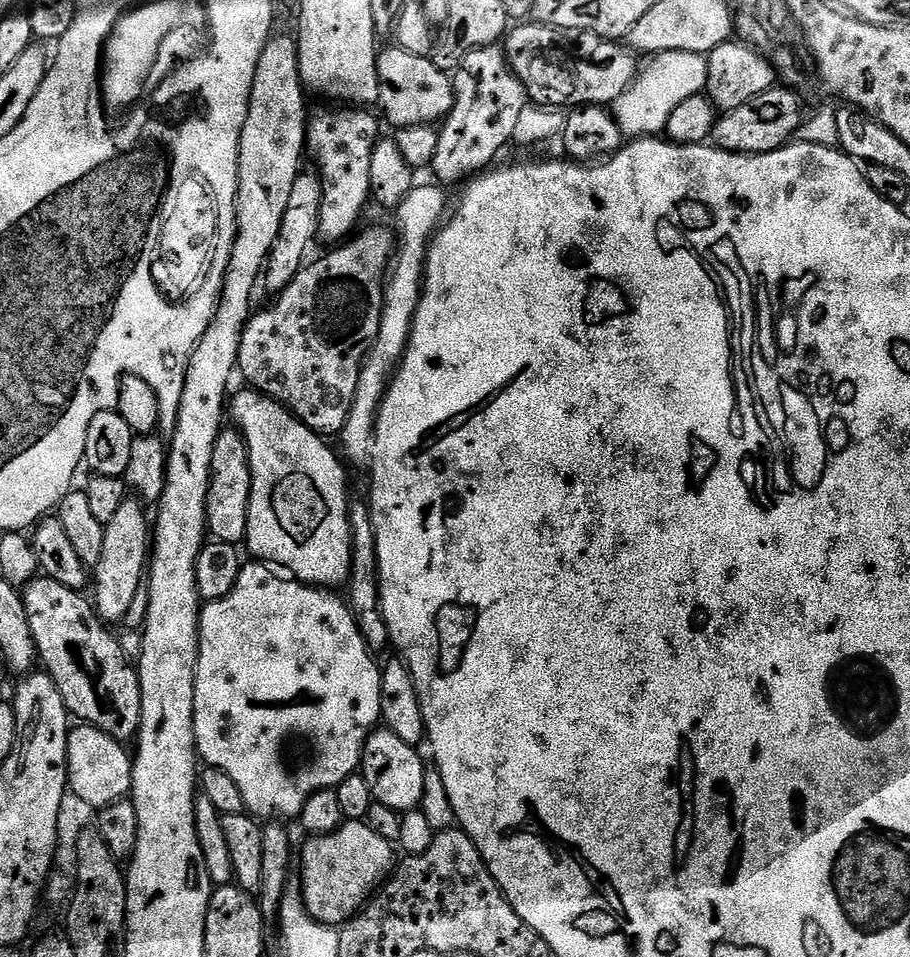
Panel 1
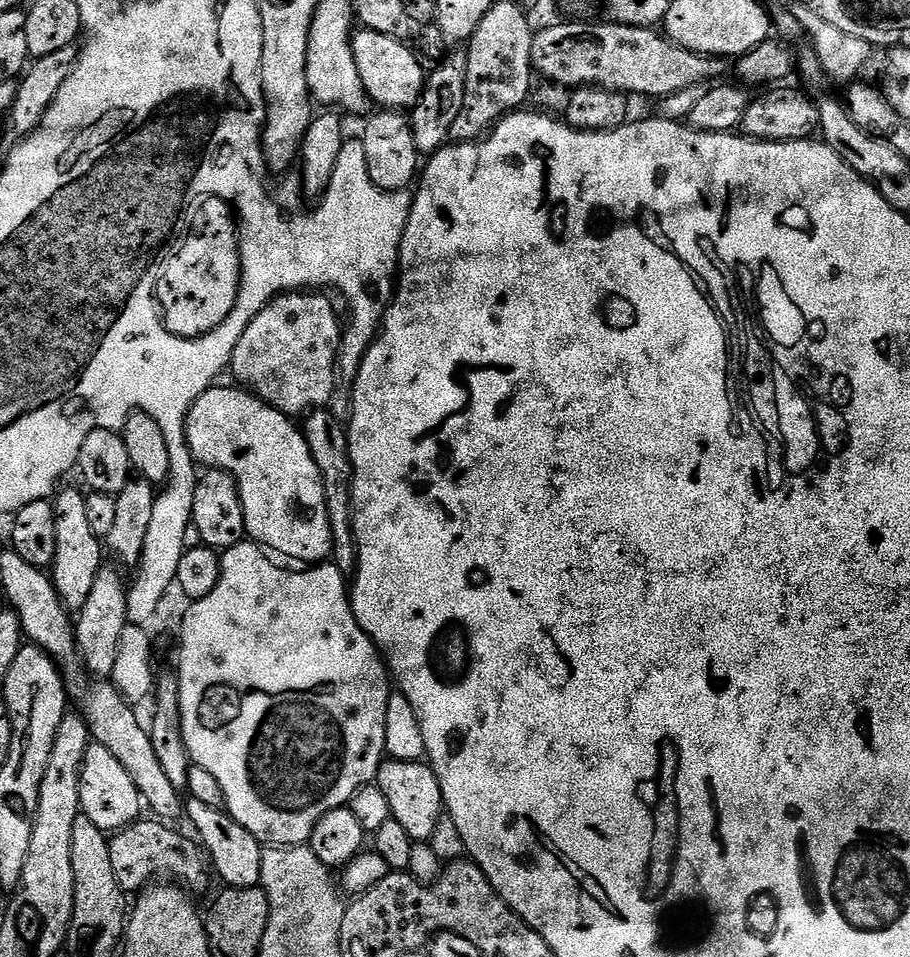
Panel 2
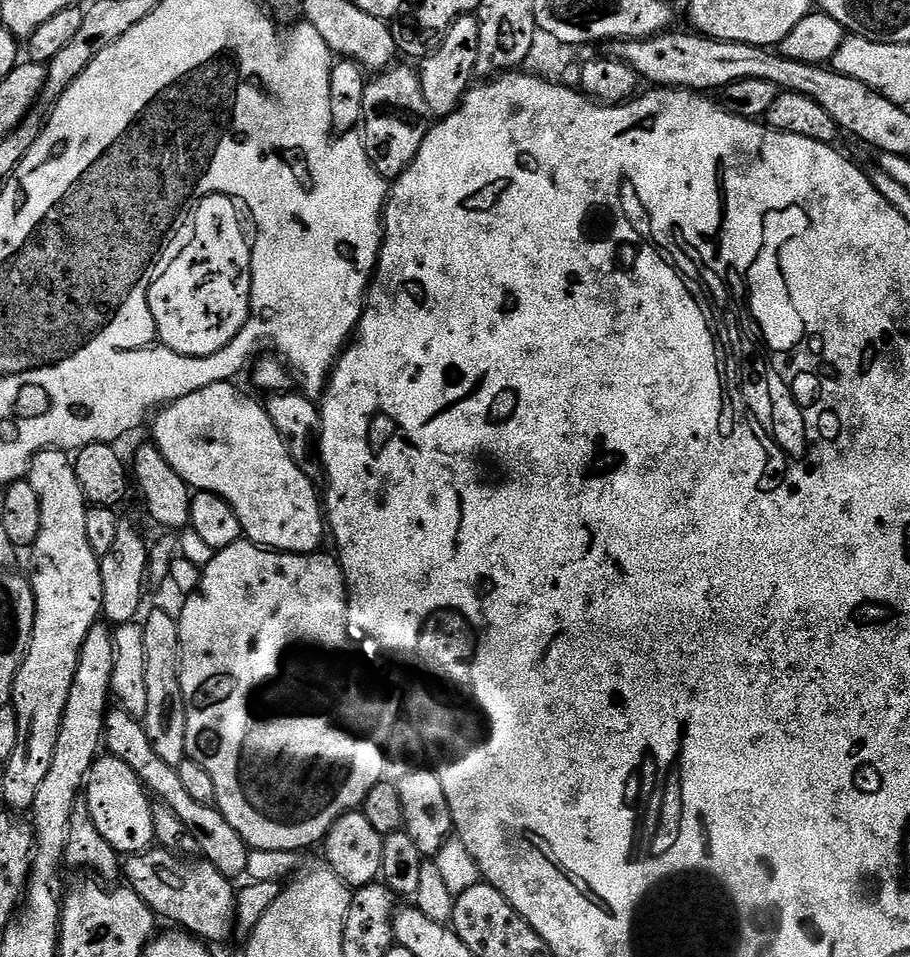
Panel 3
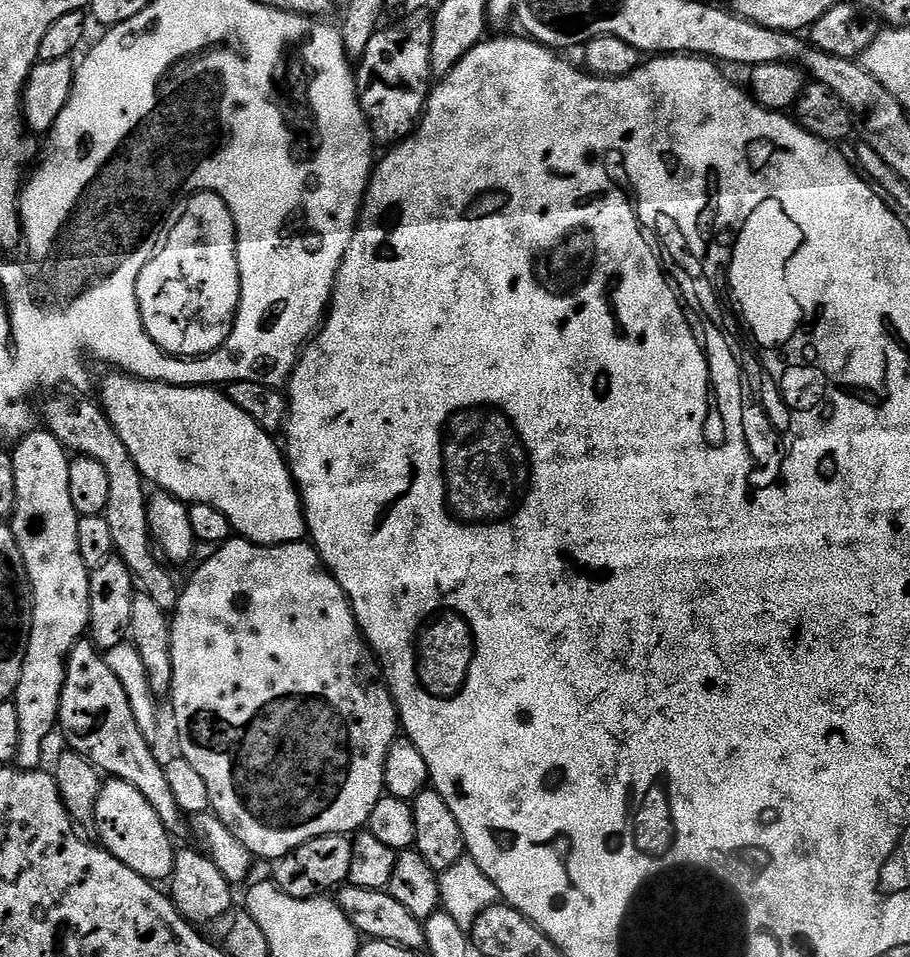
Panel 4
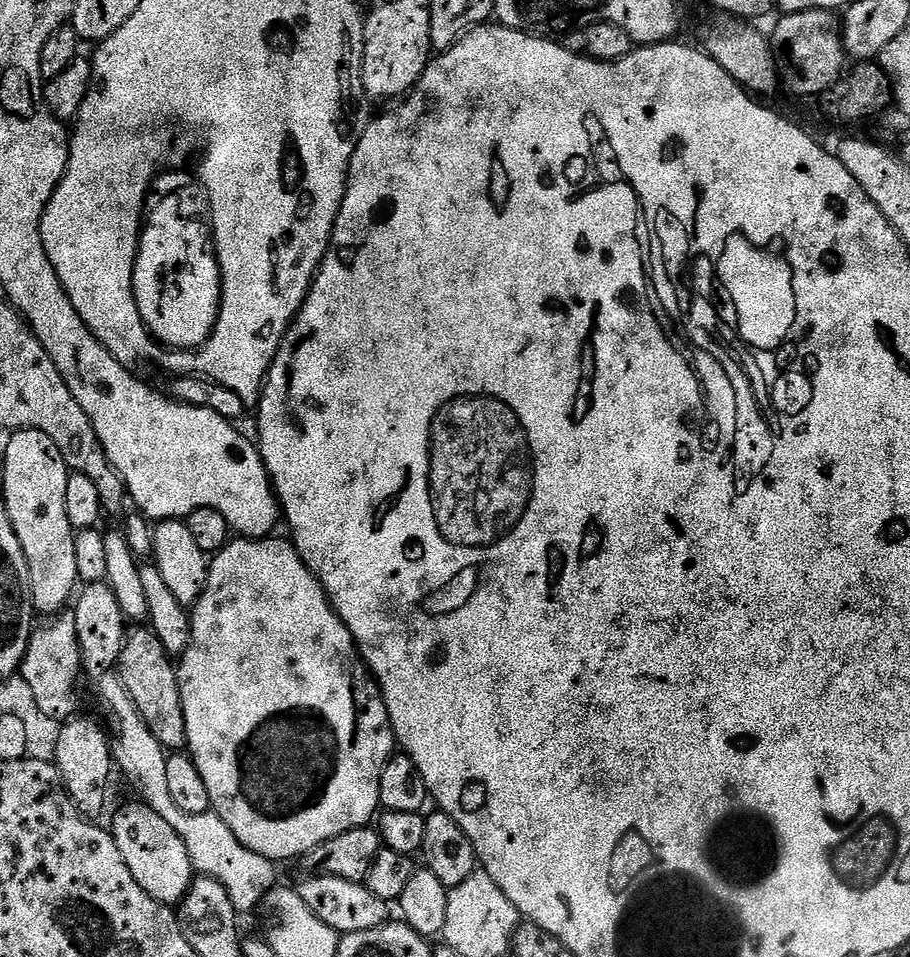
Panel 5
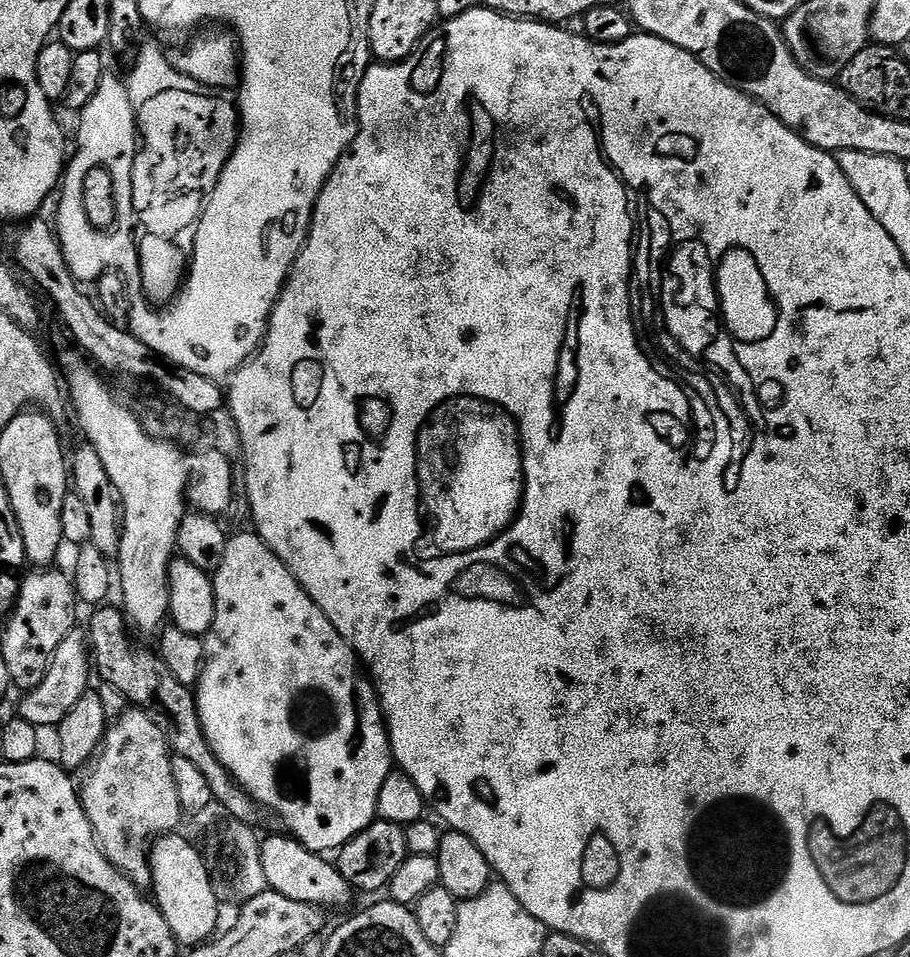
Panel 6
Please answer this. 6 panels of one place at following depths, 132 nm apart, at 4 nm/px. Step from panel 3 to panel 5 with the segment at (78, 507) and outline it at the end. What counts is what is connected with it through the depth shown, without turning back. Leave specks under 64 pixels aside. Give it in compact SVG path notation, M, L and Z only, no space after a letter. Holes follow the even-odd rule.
M21 428L9 436L12 437L4 448L2 502L10 514L14 534L18 534L18 542L22 542L22 554L26 554L26 566L30 570L28 591L32 594L33 609L37 613L45 612L45 617L51 618L69 607L80 580L74 555L76 532L66 515L66 482L70 469L58 446L54 446L46 434Z

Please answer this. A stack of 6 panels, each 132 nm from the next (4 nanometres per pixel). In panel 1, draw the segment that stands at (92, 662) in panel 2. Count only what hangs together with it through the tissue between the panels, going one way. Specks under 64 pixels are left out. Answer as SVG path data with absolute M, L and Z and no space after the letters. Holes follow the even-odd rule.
M135 499L125 500L104 530L102 558L98 558L94 566L94 607L101 620L109 626L123 621L134 602L134 594L138 594L146 580L146 569L150 564L150 520L144 517L143 510Z

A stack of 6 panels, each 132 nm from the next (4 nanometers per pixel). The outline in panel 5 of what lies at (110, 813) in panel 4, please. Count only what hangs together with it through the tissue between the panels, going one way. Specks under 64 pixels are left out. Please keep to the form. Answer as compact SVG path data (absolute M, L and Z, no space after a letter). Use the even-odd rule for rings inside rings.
M135 803L126 805L113 818L112 824L110 823L114 842L122 853L126 866L130 866L130 874L134 874L134 882L138 882L138 886L142 886L142 890L146 890L146 894L150 894L150 898L169 906L179 905L180 901L184 899L184 895L188 893L188 888L194 879L194 869L190 862L190 854L186 850L186 842L182 842L182 838L178 838L178 834L174 834L172 827L163 818L158 818L158 814L154 814L154 810L150 810L147 804Z

